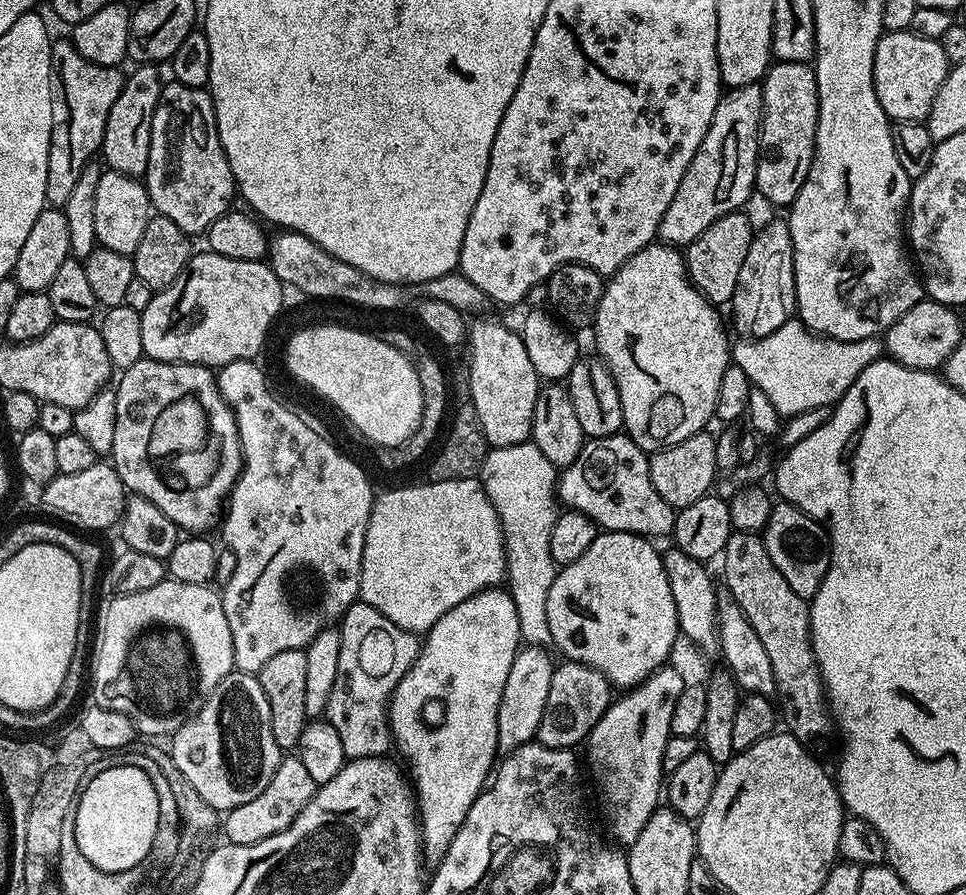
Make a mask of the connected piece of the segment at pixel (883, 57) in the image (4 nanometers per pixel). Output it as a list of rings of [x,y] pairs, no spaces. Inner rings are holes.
[[[885,32],[874,50],[874,90],[878,94],[878,102],[882,102],[882,110],[886,110],[889,121],[902,120],[927,121],[930,106],[934,106],[934,98],[948,77],[949,62],[938,40],[922,38],[917,32]]]

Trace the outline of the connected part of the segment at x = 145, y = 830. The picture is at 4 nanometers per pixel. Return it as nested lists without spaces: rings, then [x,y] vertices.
[[[118,766],[117,769],[103,771],[97,777],[89,779],[87,783],[74,813],[78,850],[82,850],[82,854],[86,854],[86,858],[90,858],[90,862],[94,862],[94,866],[103,871],[139,869],[139,864],[149,859],[151,842],[158,827],[158,797],[150,778],[134,766]]]

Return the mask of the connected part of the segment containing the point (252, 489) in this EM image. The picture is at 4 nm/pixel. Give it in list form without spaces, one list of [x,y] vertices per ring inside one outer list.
[[[255,359],[235,360],[225,364],[215,373],[220,393],[224,396],[227,404],[232,406],[232,412],[236,416],[236,425],[240,431],[240,449],[244,455],[244,466],[240,470],[236,485],[228,493],[226,507],[222,512],[222,523],[219,525],[220,532],[224,535],[223,543],[230,550],[234,550],[234,558],[236,559],[234,578],[230,578],[230,582],[223,585],[222,595],[226,610],[226,622],[230,622],[230,638],[234,642],[232,663],[235,671],[253,674],[259,674],[262,666],[266,666],[266,662],[270,662],[270,658],[274,658],[274,654],[278,654],[282,650],[307,648],[308,643],[323,628],[343,620],[344,611],[351,604],[357,603],[360,595],[360,575],[362,574],[362,546],[366,546],[366,526],[370,522],[374,499],[372,484],[368,481],[370,479],[369,473],[357,471],[348,454],[343,451],[340,453],[322,433],[315,432],[298,413],[291,412],[282,401],[276,400],[275,394],[268,389],[268,380],[264,377],[263,370],[256,363]]]

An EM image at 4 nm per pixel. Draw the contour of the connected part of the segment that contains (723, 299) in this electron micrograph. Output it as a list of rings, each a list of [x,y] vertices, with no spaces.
[[[737,210],[718,218],[714,226],[706,226],[694,242],[687,245],[684,264],[688,268],[688,276],[692,285],[702,293],[710,303],[717,306],[727,305],[734,294],[738,283],[738,274],[746,259],[747,251],[754,233],[754,225],[748,221],[747,211]]]

